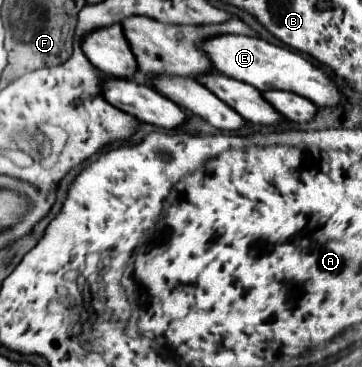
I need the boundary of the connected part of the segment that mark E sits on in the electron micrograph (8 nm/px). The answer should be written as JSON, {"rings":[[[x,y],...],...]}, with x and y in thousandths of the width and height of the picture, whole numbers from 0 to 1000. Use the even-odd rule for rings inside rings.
{"rings":[[[608,93],[569,104],[547,120],[558,147],[580,163],[586,185],[608,202],[624,202],[630,213],[680,223],[702,234],[718,251],[740,245],[796,245],[823,262],[840,262],[862,272],[873,289],[928,289],[945,278],[945,262],[928,240],[928,229],[867,174],[856,174],[845,158],[834,158],[823,142],[807,142],[779,125],[740,120],[718,104],[696,98],[663,98],[663,93]]]}

